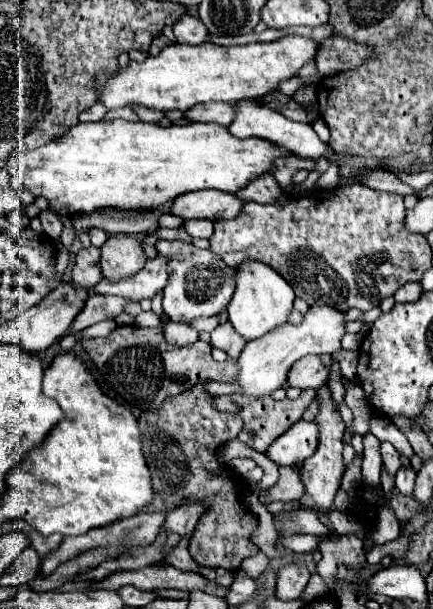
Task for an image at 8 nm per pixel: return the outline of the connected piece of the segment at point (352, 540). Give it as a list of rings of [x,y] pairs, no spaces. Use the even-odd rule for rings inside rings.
[[[329,527],[327,539],[319,541],[319,551],[323,559],[317,563],[317,573],[331,587],[337,581],[337,565],[361,565],[361,545],[363,539],[357,533],[349,533],[345,537],[335,535]]]

